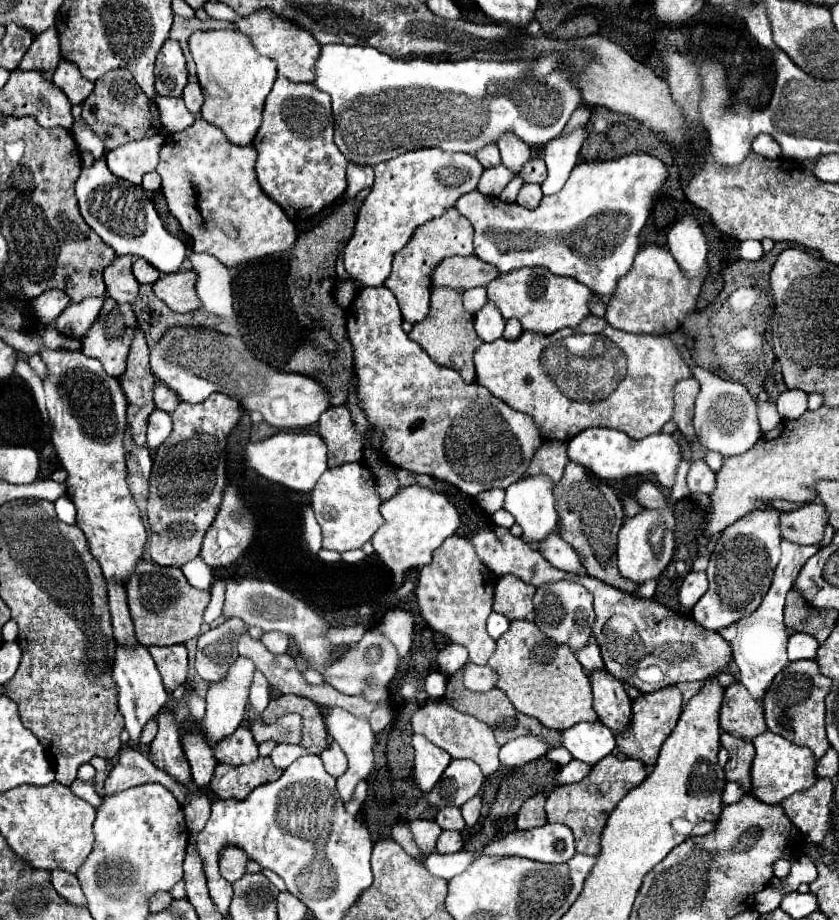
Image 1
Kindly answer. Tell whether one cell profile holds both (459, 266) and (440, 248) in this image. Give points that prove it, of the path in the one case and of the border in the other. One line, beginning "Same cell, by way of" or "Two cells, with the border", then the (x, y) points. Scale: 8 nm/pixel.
Two cells, with the border (432, 286), (431, 275), (439, 263), (442, 263), (449, 257), (474, 254)

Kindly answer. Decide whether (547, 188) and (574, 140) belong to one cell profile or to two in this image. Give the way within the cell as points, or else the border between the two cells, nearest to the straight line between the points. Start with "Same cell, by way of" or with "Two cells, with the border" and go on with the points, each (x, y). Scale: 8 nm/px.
Same cell, by way of (564, 164)

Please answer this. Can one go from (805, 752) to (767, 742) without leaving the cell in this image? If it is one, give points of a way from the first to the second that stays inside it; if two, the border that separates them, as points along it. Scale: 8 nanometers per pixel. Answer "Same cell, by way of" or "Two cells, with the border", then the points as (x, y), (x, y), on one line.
Same cell, by way of (780, 752)

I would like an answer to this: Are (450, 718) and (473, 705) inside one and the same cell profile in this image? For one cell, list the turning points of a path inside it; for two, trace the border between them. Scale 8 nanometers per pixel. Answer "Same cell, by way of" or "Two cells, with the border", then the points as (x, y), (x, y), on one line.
Two cells, with the border (442, 698), (457, 709), (457, 711), (472, 715), (475, 719), (480, 719), (489, 727), (492, 727), (497, 743), (500, 746)

